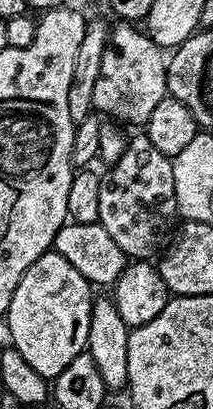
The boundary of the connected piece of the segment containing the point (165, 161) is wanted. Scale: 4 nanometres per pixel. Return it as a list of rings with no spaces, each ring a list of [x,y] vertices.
[[[138,133],[114,161],[109,179],[107,175],[99,189],[97,222],[111,233],[115,245],[119,245],[130,260],[149,261],[157,251],[157,242],[174,230],[173,218],[178,215],[173,159],[159,153],[159,149],[151,145],[148,135]]]

